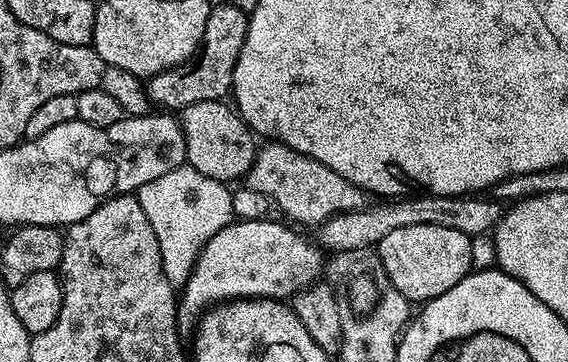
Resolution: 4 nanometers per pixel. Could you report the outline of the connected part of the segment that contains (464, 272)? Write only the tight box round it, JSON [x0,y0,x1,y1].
[378,225,473,303]

